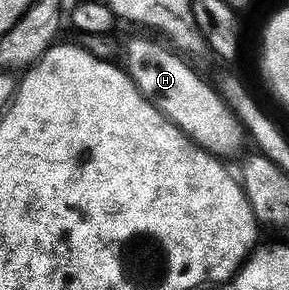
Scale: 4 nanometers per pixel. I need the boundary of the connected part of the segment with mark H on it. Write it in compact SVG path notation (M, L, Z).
M133 38L123 46L124 69L141 89L142 96L164 118L171 120L171 124L179 127L202 150L230 160L244 148L245 138L247 142L245 123L218 89L216 91L207 79L200 78L180 53L171 50L149 38Z

